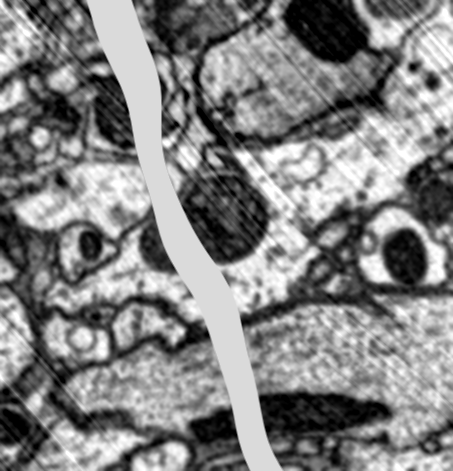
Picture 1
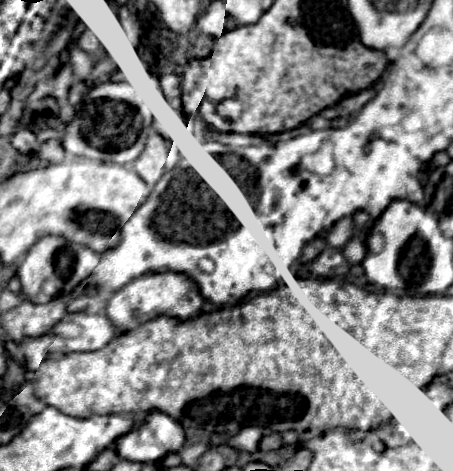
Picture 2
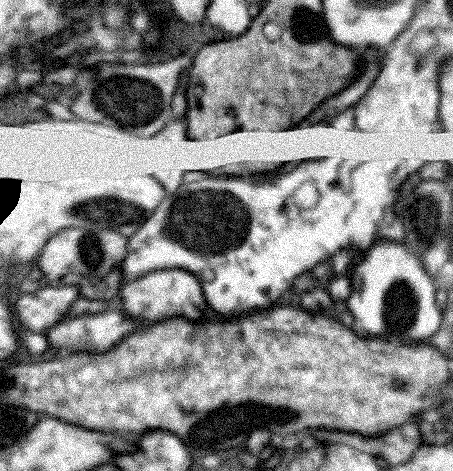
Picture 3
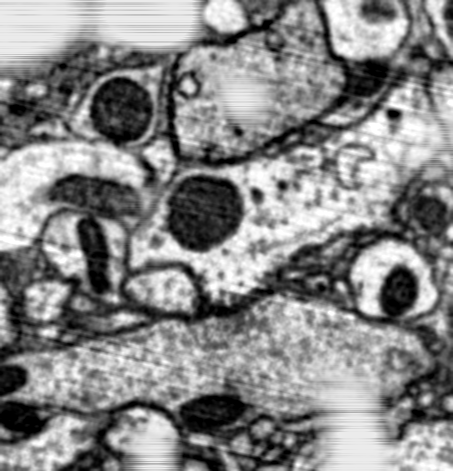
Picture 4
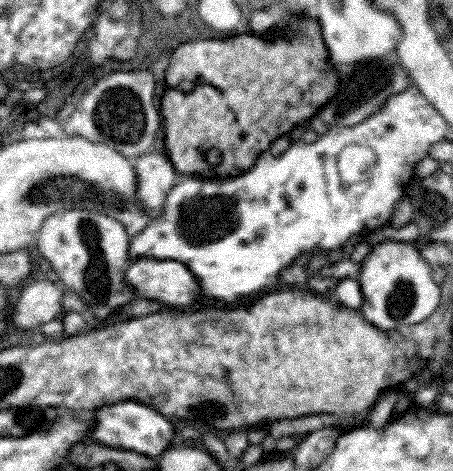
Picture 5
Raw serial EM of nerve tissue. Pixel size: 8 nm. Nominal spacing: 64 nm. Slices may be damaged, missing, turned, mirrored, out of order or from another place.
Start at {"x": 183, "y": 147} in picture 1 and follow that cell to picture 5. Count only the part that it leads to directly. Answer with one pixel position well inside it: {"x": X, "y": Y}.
{"x": 156, "y": 173}

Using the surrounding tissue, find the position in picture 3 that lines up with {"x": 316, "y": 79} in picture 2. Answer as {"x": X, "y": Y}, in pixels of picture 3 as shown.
{"x": 297, "y": 88}

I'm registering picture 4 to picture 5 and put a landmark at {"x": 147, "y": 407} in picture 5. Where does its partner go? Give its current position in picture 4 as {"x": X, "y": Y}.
{"x": 149, "y": 409}

